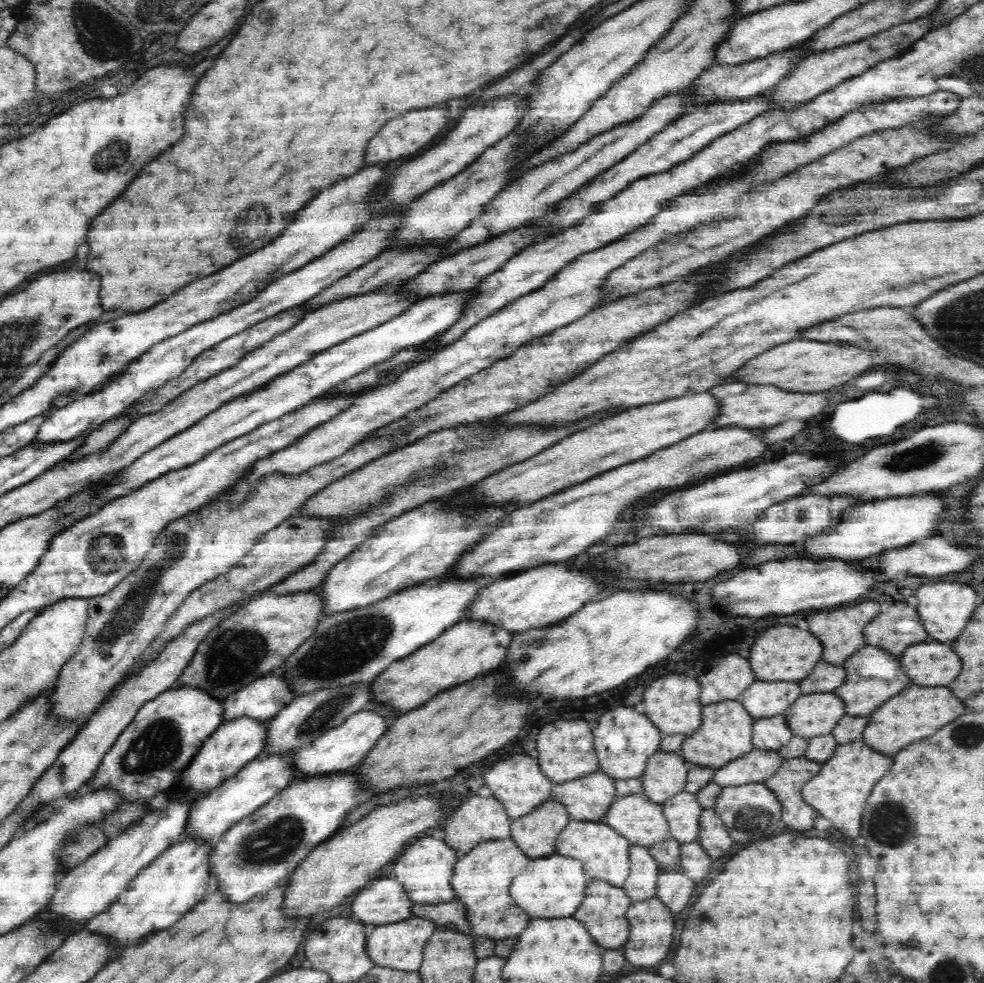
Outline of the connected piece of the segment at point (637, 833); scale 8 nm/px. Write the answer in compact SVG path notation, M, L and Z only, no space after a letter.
M644 794L617 798L610 804L604 822L633 845L648 847L671 838L662 805Z

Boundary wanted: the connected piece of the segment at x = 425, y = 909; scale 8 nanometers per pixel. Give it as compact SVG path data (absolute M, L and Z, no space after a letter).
M450 900L440 904L415 903L411 911L413 916L431 920L438 928L472 935L470 921L466 918L466 907L461 900Z

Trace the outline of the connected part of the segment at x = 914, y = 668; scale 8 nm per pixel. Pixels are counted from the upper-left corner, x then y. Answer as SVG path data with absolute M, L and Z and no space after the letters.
M928 640L908 646L900 664L906 676L920 686L936 686L936 682L948 686L962 670L962 662L950 646Z

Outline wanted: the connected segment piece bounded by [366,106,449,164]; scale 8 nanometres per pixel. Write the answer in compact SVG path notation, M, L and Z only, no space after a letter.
M424 108L424 110L414 110L414 112L408 112L400 118L394 118L390 120L368 144L368 150L366 150L366 164L379 164L386 163L386 160L396 160L400 156L408 156L414 152L418 152L421 148L424 148L428 142L440 134L444 128L446 128L446 122L448 122L448 116L438 108Z

